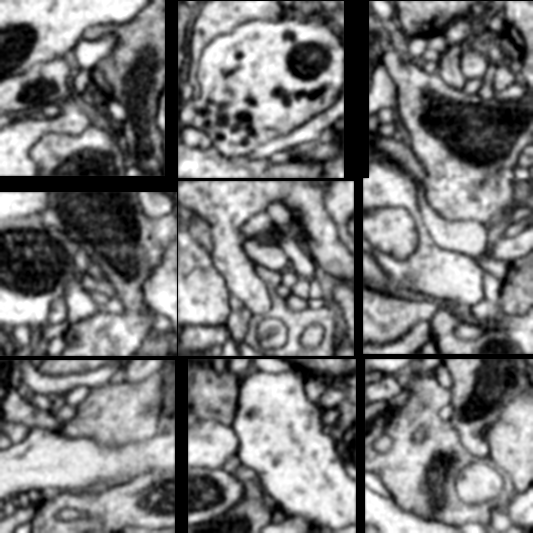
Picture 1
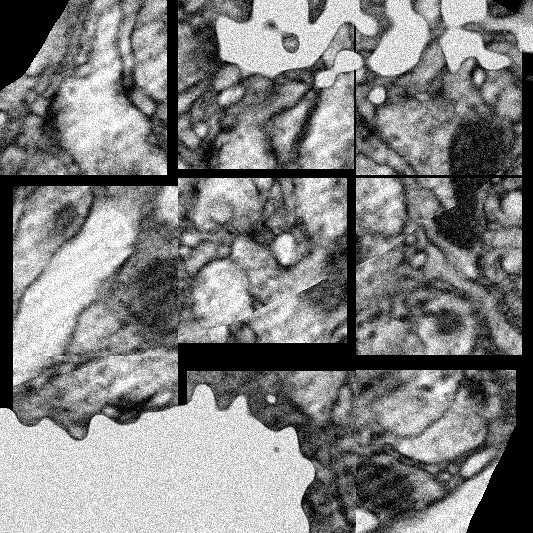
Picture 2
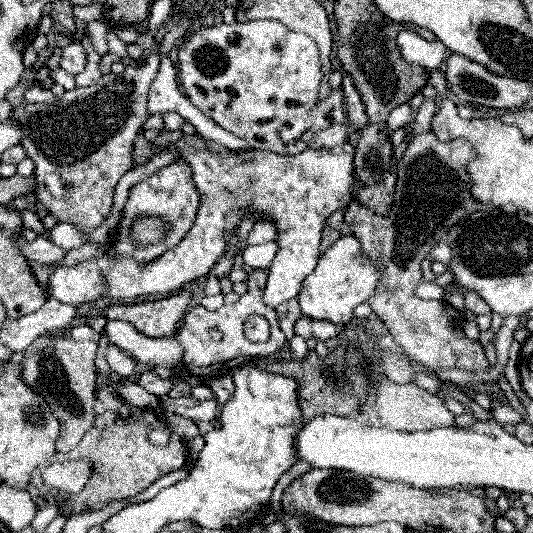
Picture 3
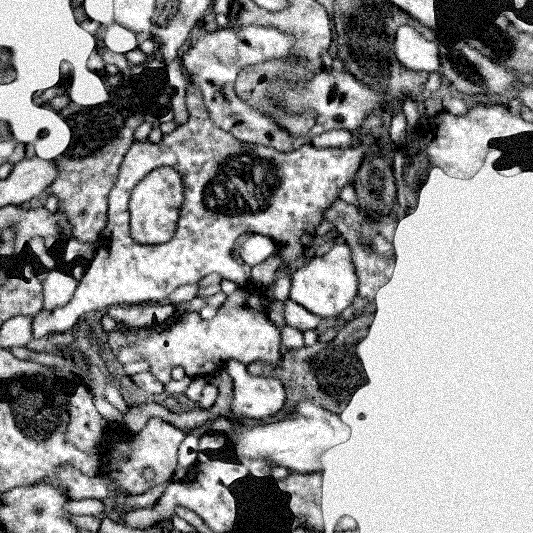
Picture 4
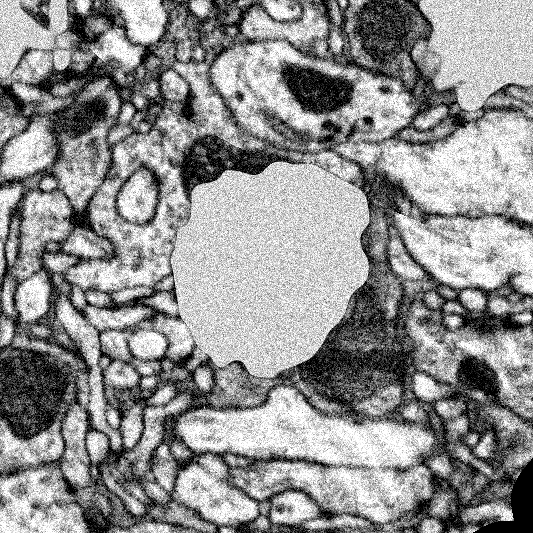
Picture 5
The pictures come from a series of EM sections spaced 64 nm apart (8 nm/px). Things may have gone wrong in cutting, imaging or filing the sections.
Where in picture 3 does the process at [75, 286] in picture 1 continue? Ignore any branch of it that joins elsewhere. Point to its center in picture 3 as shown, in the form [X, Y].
[455, 299]

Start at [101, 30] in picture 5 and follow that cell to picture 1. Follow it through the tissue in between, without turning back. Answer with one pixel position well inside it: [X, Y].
[450, 65]

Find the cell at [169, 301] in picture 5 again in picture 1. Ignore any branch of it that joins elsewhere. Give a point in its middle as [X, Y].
[382, 319]

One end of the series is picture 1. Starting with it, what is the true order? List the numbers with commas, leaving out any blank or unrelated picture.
1, 3, 2, 4, 5

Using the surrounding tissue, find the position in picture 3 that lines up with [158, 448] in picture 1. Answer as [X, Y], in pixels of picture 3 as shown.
[371, 443]

